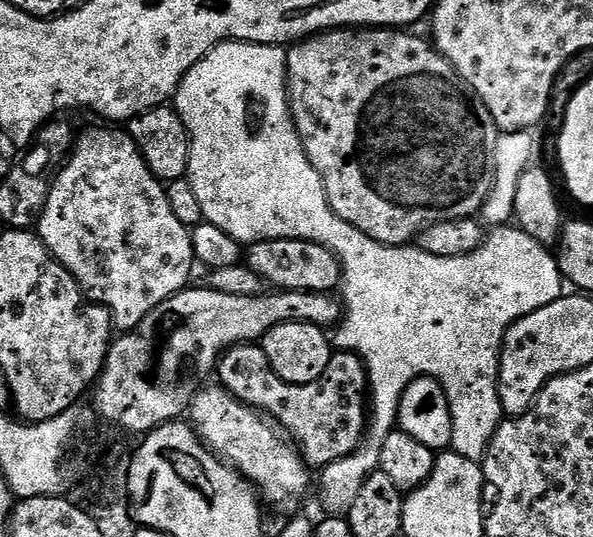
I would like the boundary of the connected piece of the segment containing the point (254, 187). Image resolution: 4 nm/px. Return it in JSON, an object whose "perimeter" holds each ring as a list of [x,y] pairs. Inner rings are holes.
{"perimeter":[[[232,40],[216,44],[202,60],[197,61],[183,76],[183,80],[173,97],[173,107],[178,112],[181,122],[185,122],[185,130],[191,135],[191,153],[189,154],[186,179],[191,181],[193,190],[201,202],[201,210],[206,223],[228,229],[231,237],[243,246],[253,245],[259,240],[308,240],[309,242],[324,244],[339,259],[339,267],[343,270],[341,304],[345,309],[345,319],[334,329],[333,344],[336,349],[353,352],[363,359],[363,364],[367,368],[367,386],[369,389],[369,423],[365,439],[358,450],[329,466],[325,466],[318,473],[317,492],[319,488],[319,504],[324,508],[324,513],[346,514],[353,510],[353,502],[357,502],[357,494],[361,494],[361,486],[365,486],[365,482],[379,467],[381,446],[385,444],[385,438],[390,432],[396,431],[399,419],[399,400],[403,396],[404,390],[418,376],[432,376],[442,386],[449,398],[451,417],[453,418],[451,448],[454,452],[476,462],[482,461],[483,457],[487,455],[487,447],[491,444],[493,434],[499,428],[505,416],[499,397],[499,351],[503,348],[503,336],[507,333],[507,329],[517,323],[523,316],[533,314],[533,310],[541,310],[541,306],[549,306],[549,302],[559,299],[565,292],[565,288],[563,288],[565,277],[563,271],[559,268],[559,261],[553,255],[552,249],[546,244],[537,242],[522,228],[512,226],[512,228],[499,228],[492,236],[490,233],[475,252],[469,252],[457,258],[437,258],[437,254],[429,254],[418,246],[379,244],[361,230],[354,228],[349,222],[345,222],[329,206],[325,186],[321,182],[317,170],[313,170],[313,166],[299,141],[295,123],[291,120],[291,106],[287,98],[287,53],[282,47],[274,44],[248,44],[245,40]],[[255,116],[267,118],[267,136],[247,136],[247,122],[255,122],[253,120]]]}

